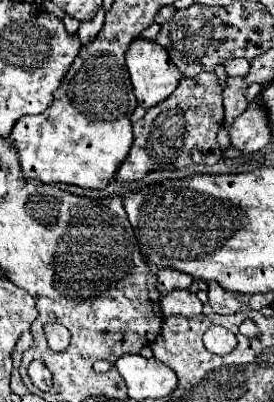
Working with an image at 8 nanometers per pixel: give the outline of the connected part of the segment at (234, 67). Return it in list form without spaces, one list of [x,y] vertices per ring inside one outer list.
[[[233,59],[225,63],[225,71],[229,77],[245,77],[249,71],[249,61],[247,59]]]

